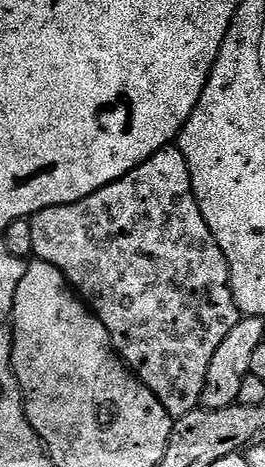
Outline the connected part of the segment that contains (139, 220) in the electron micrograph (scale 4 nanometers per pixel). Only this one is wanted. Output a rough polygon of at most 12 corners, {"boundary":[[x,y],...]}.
{"boundary":[[180,146],[32,216],[170,416],[243,317]]}

